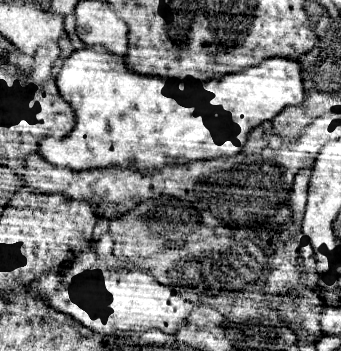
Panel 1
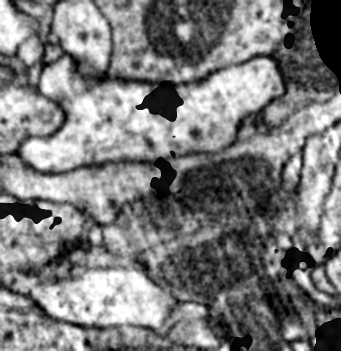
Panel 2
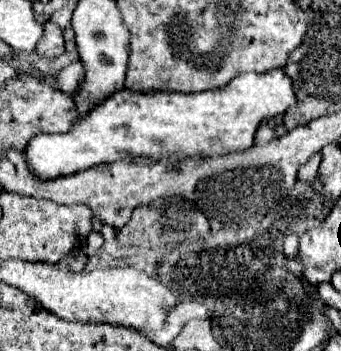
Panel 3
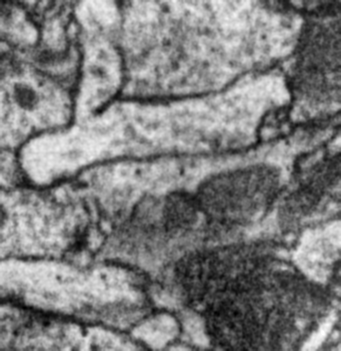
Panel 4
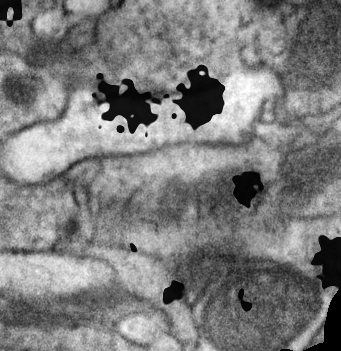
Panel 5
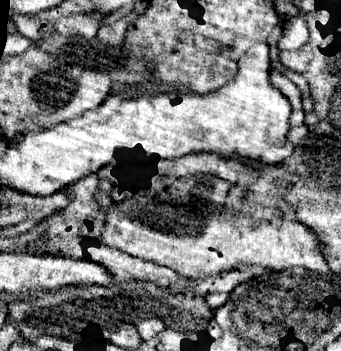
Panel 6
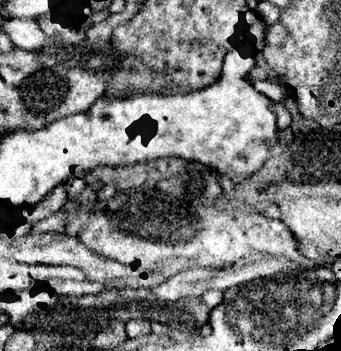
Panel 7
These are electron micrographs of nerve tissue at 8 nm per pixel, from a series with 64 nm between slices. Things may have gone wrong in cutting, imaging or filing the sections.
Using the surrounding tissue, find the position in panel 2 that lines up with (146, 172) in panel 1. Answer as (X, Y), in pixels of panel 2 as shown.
(133, 170)

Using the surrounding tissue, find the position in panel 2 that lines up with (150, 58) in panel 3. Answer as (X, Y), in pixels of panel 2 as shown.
(132, 56)

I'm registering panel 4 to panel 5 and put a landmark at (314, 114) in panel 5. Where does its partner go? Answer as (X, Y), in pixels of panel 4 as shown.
(322, 118)

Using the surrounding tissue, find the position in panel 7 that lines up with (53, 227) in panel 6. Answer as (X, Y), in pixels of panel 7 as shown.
(42, 231)

